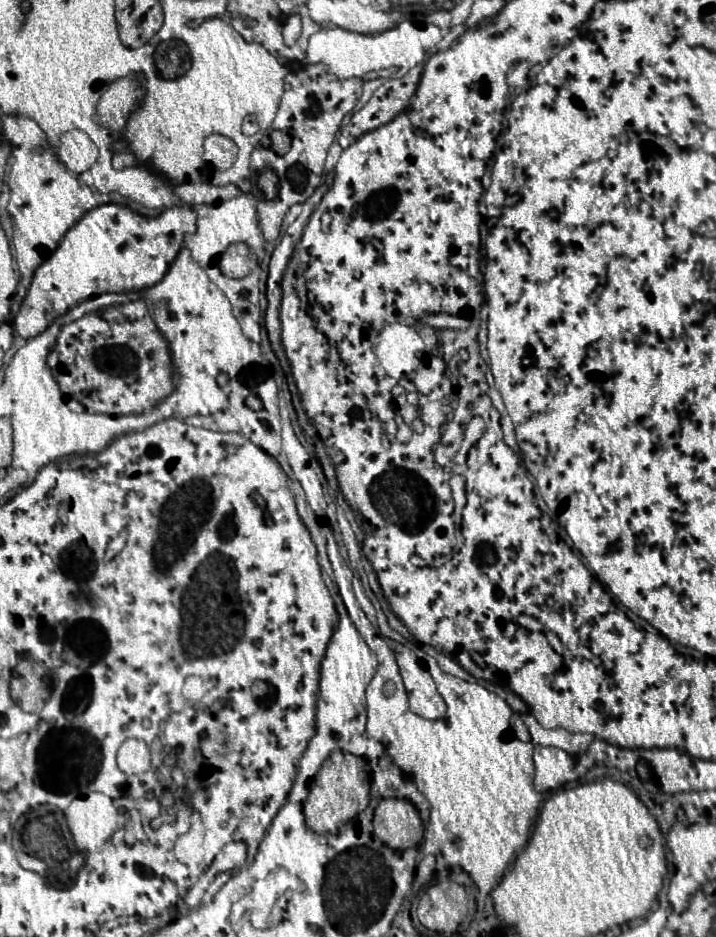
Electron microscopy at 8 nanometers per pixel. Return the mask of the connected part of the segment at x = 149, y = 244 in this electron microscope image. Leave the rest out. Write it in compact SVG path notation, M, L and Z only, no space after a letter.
M114 203L88 211L64 235L52 257L34 271L32 285L14 321L16 333L24 339L36 337L54 317L64 315L88 297L102 293L130 293L156 285L182 249L184 233L194 231L196 211L186 205L172 207L152 219Z

